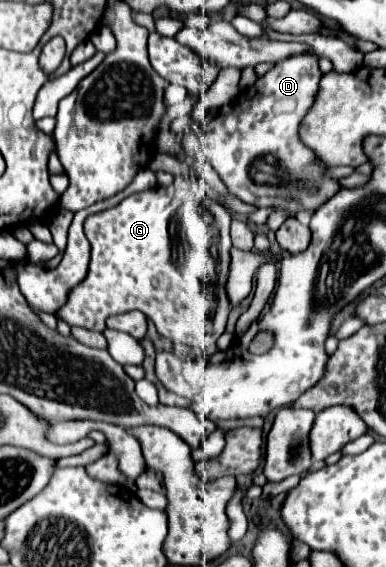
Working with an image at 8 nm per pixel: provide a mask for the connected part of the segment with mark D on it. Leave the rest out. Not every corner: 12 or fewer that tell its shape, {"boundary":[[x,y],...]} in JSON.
{"boundary":[[282,60],[202,126],[232,196],[314,212],[340,190],[300,144],[322,72]]}

